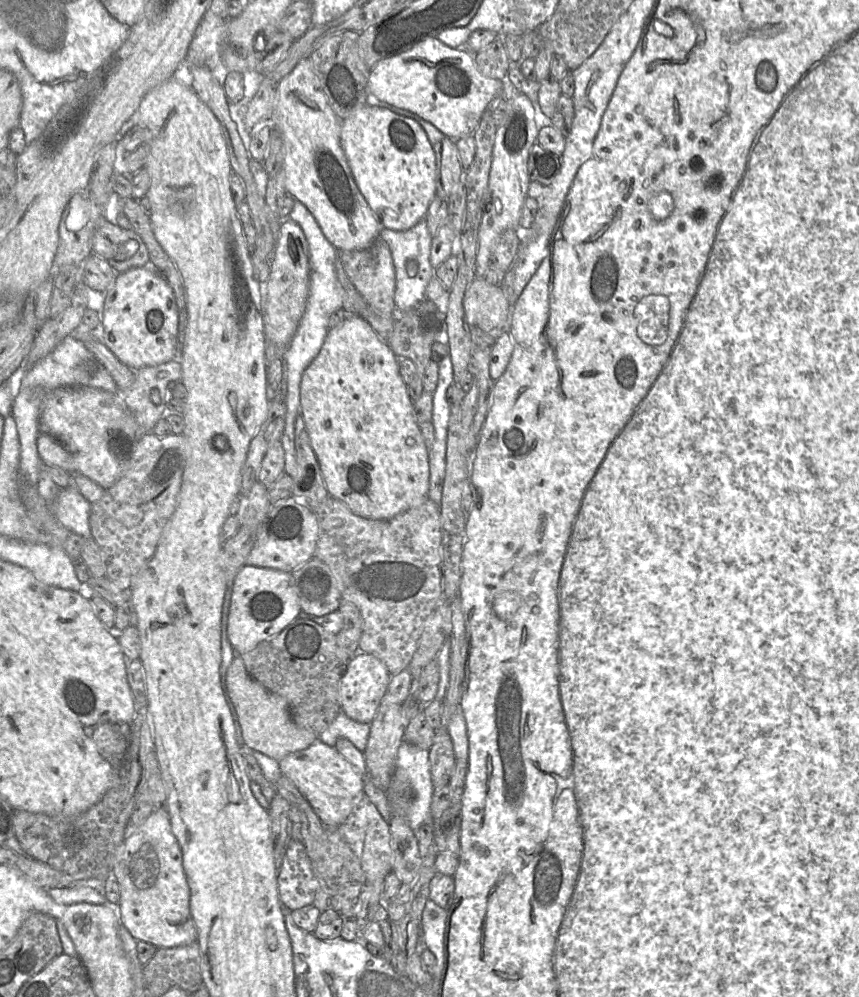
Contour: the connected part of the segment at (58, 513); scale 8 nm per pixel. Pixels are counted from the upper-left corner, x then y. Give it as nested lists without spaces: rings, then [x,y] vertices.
[[[74,486],[61,489],[50,505],[61,526],[84,539],[91,537],[89,516],[92,504]]]

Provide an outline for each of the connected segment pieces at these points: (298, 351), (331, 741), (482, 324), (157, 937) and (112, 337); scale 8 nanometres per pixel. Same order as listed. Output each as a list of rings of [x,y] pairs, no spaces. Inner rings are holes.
[[[295,200],[288,220],[297,223],[304,232],[309,248],[310,282],[309,295],[305,312],[301,318],[297,331],[290,344],[283,350],[270,342],[266,342],[265,356],[267,365],[275,358],[282,358],[286,377],[285,401],[287,406],[285,430],[281,438],[282,447],[285,452],[285,472],[292,478],[297,471],[296,449],[295,449],[295,419],[301,414],[301,380],[305,369],[314,360],[321,350],[326,335],[329,331],[329,317],[331,313],[342,308],[341,286],[335,272],[337,258],[336,248],[327,240],[316,219],[299,200]]]
[[[340,711],[328,728],[319,735],[319,740],[335,747],[339,738],[346,738],[363,752],[367,747],[370,730],[370,724],[355,721]]]
[[[485,278],[476,279],[467,288],[463,308],[466,321],[470,327],[478,327],[483,331],[490,331],[497,326],[509,325],[509,332],[512,325],[512,308],[501,287],[489,284]]]
[[[155,809],[138,827],[130,826],[130,832],[114,857],[111,874],[120,887],[120,900],[116,906],[120,923],[134,939],[157,948],[184,946],[197,941],[183,853],[165,809]]]
[[[151,266],[132,268],[117,275],[106,291],[102,343],[127,367],[137,371],[175,359],[178,311],[172,288]]]

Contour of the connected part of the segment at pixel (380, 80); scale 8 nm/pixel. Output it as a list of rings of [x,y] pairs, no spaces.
[[[430,37],[423,41],[420,41],[419,43],[414,45],[411,49],[401,54],[379,61],[370,71],[367,87],[368,87],[368,94],[369,93],[373,94],[378,100],[385,102],[391,106],[402,108],[417,114],[424,120],[433,124],[446,137],[450,139],[460,139],[474,134],[479,124],[479,121],[483,113],[489,106],[489,104],[493,101],[495,97],[500,96],[502,94],[503,82],[502,80],[488,78],[482,75],[480,71],[477,69],[476,64],[474,62],[474,54],[472,54],[466,48],[451,48],[443,44],[436,37]]]

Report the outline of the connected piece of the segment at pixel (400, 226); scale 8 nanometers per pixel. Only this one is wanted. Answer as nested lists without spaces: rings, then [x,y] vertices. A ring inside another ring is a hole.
[[[365,105],[343,120],[340,138],[354,180],[382,228],[405,231],[425,219],[436,195],[435,153],[416,121],[384,107]]]

